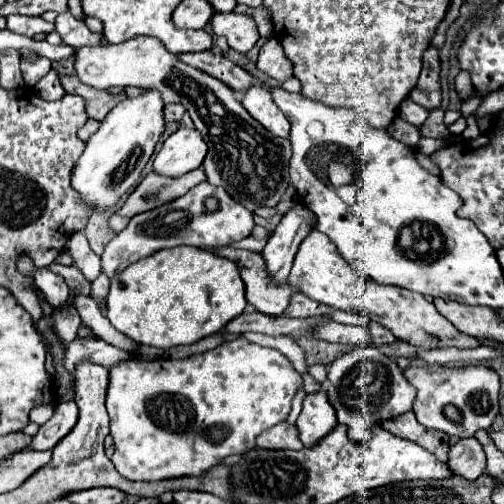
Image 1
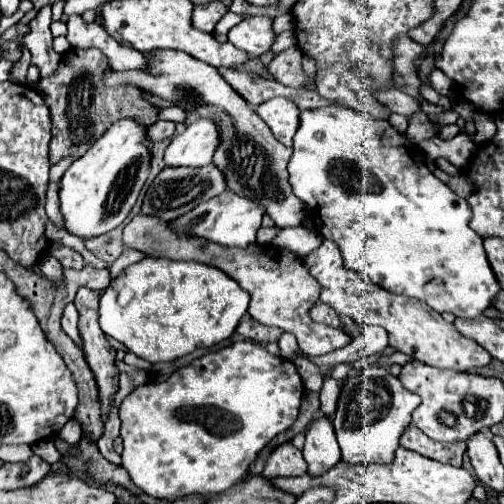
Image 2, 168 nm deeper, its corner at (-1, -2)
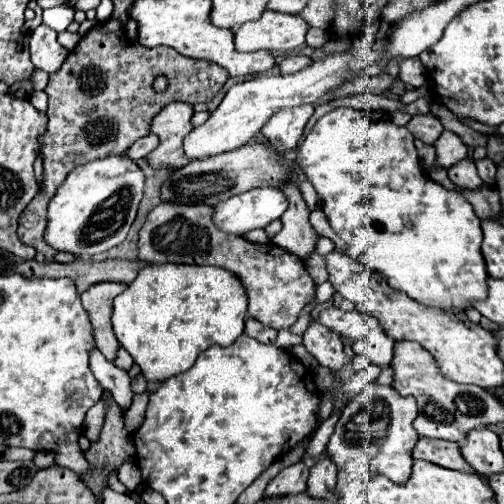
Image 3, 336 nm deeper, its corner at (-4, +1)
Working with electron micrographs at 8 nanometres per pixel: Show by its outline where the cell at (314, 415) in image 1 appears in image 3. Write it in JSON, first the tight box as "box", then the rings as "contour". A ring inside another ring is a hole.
{"box":[308,452,336,500],"contour":[[[324,452],[318,456],[316,464],[310,468],[308,478],[308,492],[314,498],[328,498],[332,500],[332,488],[336,484],[336,464],[330,460],[330,456]]]}

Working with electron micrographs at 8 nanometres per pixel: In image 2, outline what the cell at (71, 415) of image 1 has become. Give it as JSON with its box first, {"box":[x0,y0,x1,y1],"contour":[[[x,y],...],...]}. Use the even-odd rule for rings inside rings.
{"box":[59,421,83,445],"contour":[[[69,421],[61,431],[59,431],[59,437],[70,445],[75,445],[81,441],[81,437],[83,437],[83,431],[81,431],[81,425],[79,425],[79,421]]]}

